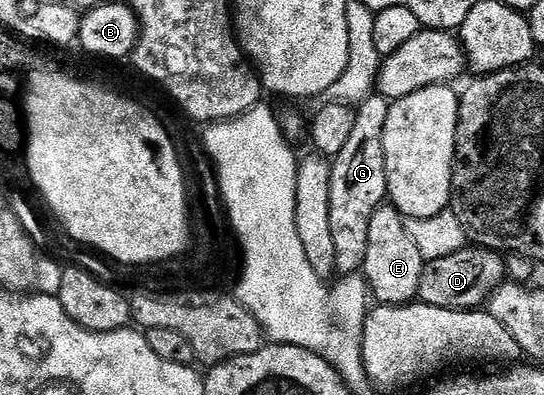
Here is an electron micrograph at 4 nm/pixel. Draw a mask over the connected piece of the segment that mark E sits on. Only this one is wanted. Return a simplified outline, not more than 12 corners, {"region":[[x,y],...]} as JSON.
{"region":[[390,205],[369,221],[362,270],[380,304],[410,304],[424,266]]}

